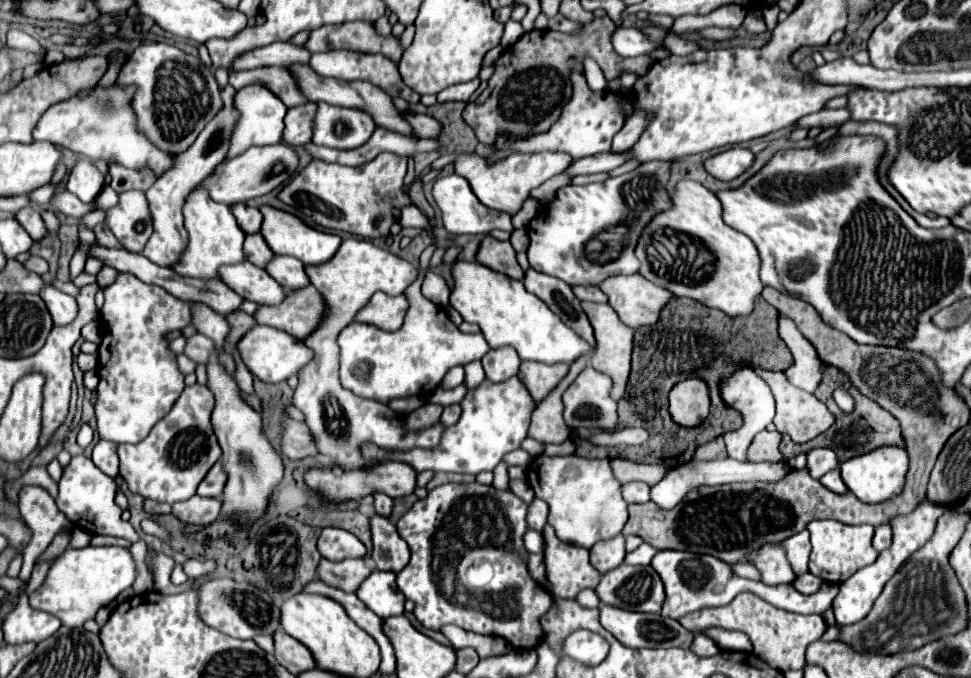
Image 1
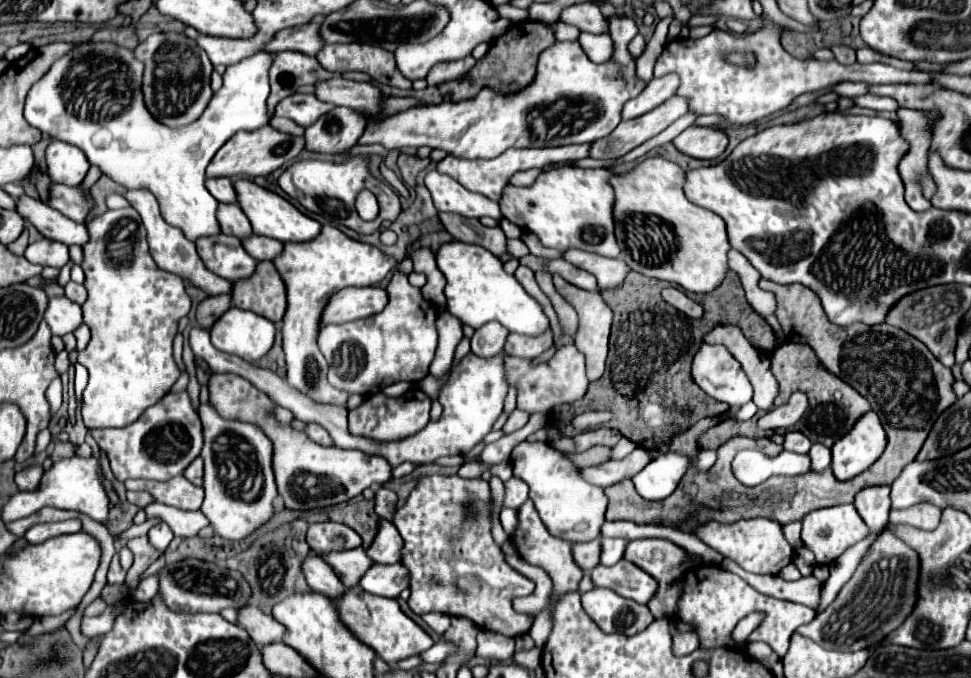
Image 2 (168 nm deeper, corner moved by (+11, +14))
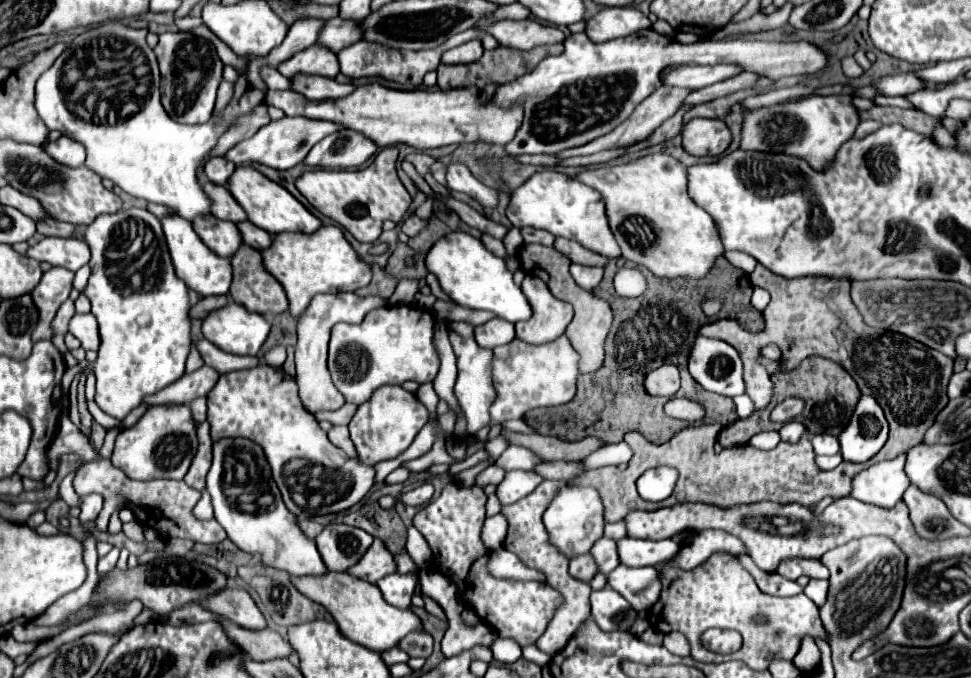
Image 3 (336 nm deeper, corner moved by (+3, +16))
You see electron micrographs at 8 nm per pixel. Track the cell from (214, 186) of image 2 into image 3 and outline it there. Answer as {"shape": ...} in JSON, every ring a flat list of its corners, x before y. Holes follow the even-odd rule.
{"shape":[[214,158,214,160,210,160,210,164,206,164,206,168,204,168,208,180,214,182,214,184,220,184,220,186,224,186,224,184,230,180,230,176,234,174,234,170,236,170,234,164,230,164,230,162,224,160,224,158]]}

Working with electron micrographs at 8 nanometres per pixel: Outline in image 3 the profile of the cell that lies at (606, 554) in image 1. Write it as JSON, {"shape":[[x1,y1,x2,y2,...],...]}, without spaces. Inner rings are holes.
{"shape":[[590,552,580,554,580,556,574,556,574,558,570,560,570,574,576,576,578,580,590,582,596,572,598,572,598,566,596,566,596,560,592,558]]}

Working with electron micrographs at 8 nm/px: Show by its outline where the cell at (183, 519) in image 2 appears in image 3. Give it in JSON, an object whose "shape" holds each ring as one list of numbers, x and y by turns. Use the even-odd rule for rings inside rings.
{"shape":[[204,490,200,502,194,506,194,516,202,518,202,520,212,520,214,512,212,512,212,504,210,504,210,494]]}

